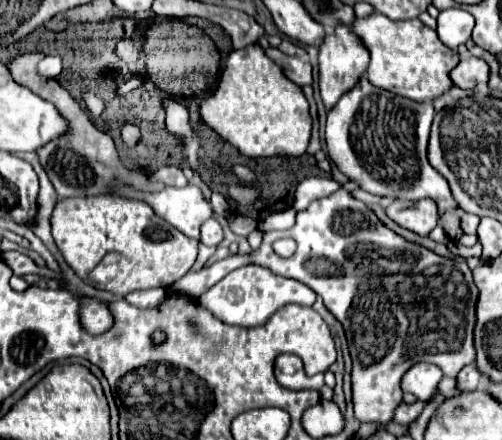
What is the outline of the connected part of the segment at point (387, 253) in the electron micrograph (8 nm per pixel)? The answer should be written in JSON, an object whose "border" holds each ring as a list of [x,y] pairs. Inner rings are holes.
{"border":[[[344,188],[310,202],[306,210],[298,212],[296,224],[290,230],[264,232],[260,250],[248,256],[234,254],[200,272],[188,272],[174,286],[200,296],[228,272],[246,264],[266,266],[274,274],[310,286],[344,326],[354,362],[352,400],[356,420],[392,422],[392,414],[402,402],[400,378],[410,366],[432,360],[446,376],[456,376],[466,364],[476,360],[474,324],[478,288],[466,262],[438,256],[424,246],[404,240]],[[284,236],[294,238],[298,244],[290,258],[280,258],[272,248]]]}

